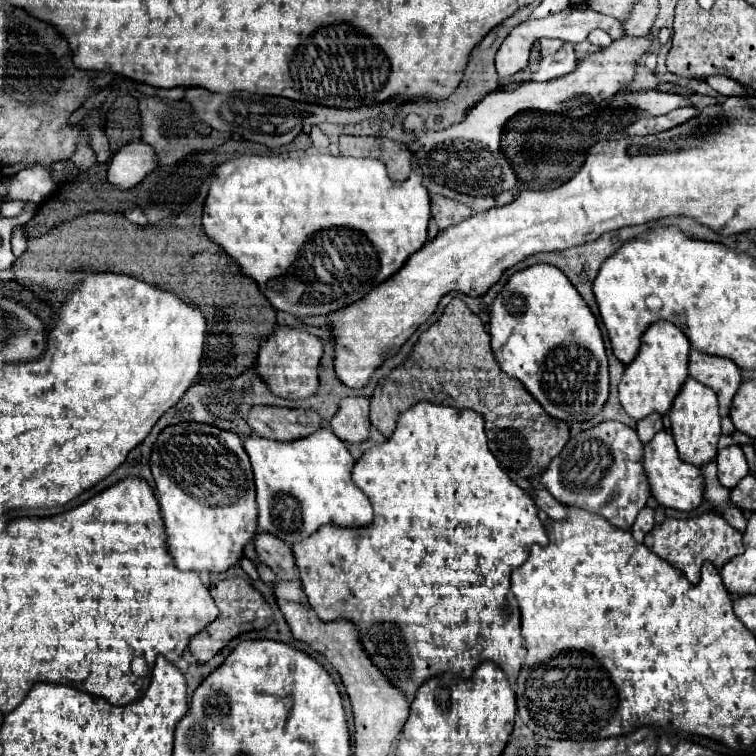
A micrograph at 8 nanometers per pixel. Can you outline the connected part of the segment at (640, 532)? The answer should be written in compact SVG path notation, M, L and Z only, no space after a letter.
M645 507L645 509L637 515L631 533L633 533L635 541L643 543L643 537L645 537L653 527L655 527L655 521L653 521L653 509L651 509L651 507Z

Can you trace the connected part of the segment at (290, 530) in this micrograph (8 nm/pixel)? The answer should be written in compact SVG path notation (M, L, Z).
M319 429L317 433L291 443L279 443L257 435L243 443L255 473L259 531L271 533L287 545L295 545L327 523L339 527L371 525L371 503L351 481L355 459L331 429Z

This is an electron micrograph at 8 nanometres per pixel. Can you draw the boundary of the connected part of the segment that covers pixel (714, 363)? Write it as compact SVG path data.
M691 351L689 375L695 381L711 387L717 393L719 413L721 413L721 417L727 417L733 395L737 393L737 389L741 385L741 369L729 359L711 357L711 355L705 355L699 351Z

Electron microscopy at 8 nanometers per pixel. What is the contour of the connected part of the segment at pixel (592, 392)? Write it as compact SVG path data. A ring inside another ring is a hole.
M533 265L525 271L515 273L499 297L491 307L491 349L499 367L515 377L529 393L533 393L535 401L555 419L567 423L583 423L593 419L609 397L609 371L607 371L607 355L601 329L591 309L579 297L577 289L567 281L565 273L553 265Z

